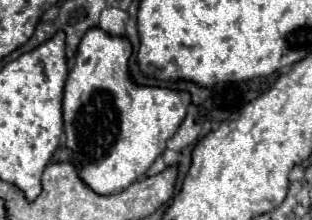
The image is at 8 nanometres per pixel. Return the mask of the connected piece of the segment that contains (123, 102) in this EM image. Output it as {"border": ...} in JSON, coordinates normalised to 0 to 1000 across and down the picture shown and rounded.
{"border":[[[292,123],[253,195],[240,305],[228,314],[208,377],[208,441],[202,441],[202,559],[215,623],[208,659],[234,686],[234,732],[253,768],[260,814],[304,877],[324,886],[381,877],[471,786],[478,750],[529,686],[535,632],[567,595],[612,468],[612,432],[599,414],[439,386],[413,341],[420,241],[426,214],[407,168],[349,159],[324,123]]]}

